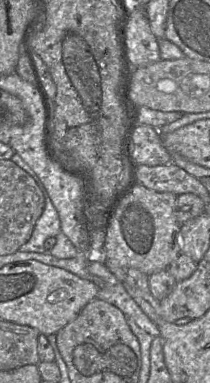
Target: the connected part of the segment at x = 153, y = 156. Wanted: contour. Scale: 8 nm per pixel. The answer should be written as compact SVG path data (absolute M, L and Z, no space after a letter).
M138 125L132 135L131 154L138 163L146 166L159 166L173 163L171 154L162 144L158 129Z

